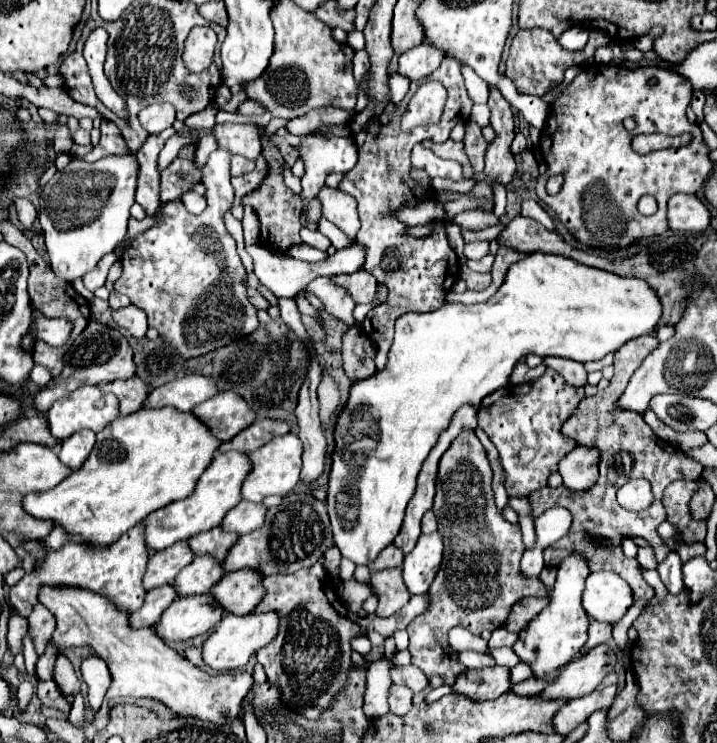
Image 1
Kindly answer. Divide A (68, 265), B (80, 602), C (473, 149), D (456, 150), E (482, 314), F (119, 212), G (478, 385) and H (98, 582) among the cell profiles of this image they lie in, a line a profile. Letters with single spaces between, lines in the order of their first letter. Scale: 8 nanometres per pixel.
A F
B
C
D
E G
H

